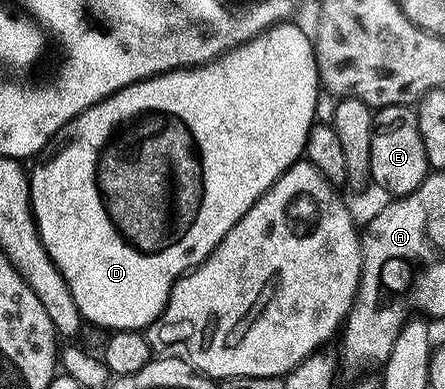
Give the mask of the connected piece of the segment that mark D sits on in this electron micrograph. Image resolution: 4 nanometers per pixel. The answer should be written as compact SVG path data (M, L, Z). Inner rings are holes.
M293 22L274 24L266 32L261 32L254 40L224 52L209 64L197 68L179 68L175 72L165 72L150 80L140 80L83 110L67 126L49 141L44 149L46 160L37 164L29 172L29 189L33 203L33 216L37 219L37 229L43 246L52 261L63 274L82 321L98 324L108 330L144 330L156 320L158 314L169 301L169 292L174 282L186 272L202 264L213 252L218 242L251 210L260 196L281 177L285 171L302 159L307 142L307 134L315 123L316 100L319 93L317 79L317 54L314 41L299 30Z

